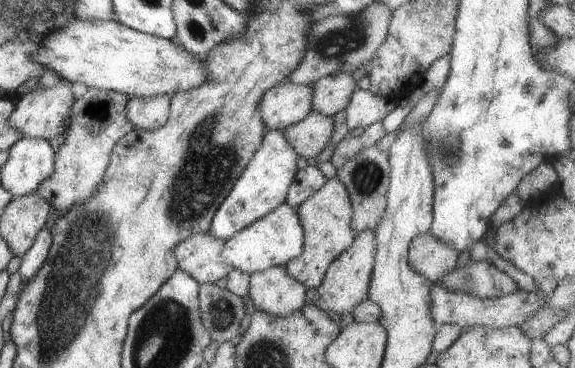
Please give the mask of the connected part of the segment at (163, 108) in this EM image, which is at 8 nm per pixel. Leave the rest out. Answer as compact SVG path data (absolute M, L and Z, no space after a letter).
M168 94L130 97L126 104L127 120L146 131L161 128L167 122L171 99Z

